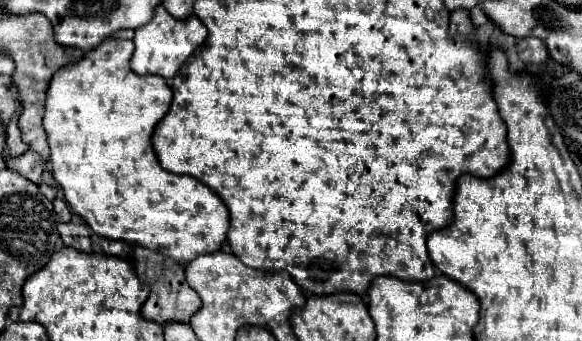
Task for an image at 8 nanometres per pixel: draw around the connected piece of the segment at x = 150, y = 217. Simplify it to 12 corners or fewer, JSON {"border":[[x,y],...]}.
{"border":[[105,39],[51,79],[53,177],[95,235],[183,263],[229,211],[151,145],[173,91]]}

